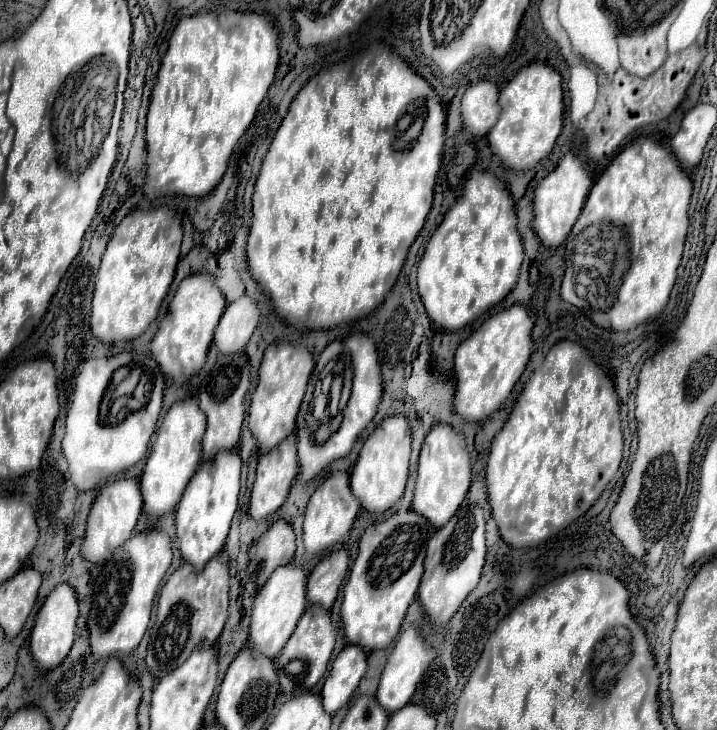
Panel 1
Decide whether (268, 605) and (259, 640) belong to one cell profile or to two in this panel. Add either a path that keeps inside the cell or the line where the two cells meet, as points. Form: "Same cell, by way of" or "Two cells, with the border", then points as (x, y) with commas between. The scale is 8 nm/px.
Same cell, by way of (266, 634)

